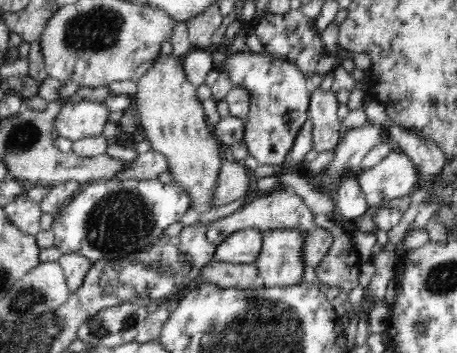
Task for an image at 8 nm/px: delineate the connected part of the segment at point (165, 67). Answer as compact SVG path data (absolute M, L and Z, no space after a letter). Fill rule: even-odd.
M157 54L153 66L145 72L143 78L137 80L137 92L133 97L133 105L140 118L140 130L144 140L151 143L153 151L160 152L168 162L169 174L173 182L177 183L190 198L190 204L195 206L199 214L211 209L213 192L217 186L217 176L221 170L223 158L219 153L220 144L217 144L214 135L207 127L206 116L202 101L198 99L197 87L193 86L184 73L182 61L176 56Z

